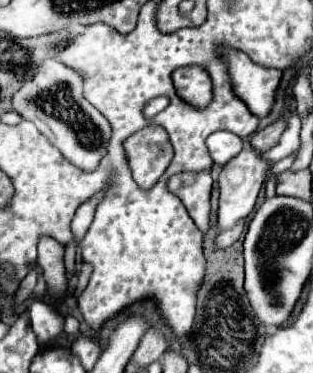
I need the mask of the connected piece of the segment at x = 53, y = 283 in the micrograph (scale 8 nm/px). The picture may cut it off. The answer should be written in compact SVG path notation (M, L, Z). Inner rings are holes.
M40 237L38 241L38 265L44 271L50 301L64 299L68 279L64 275L64 247L56 245L52 237Z

